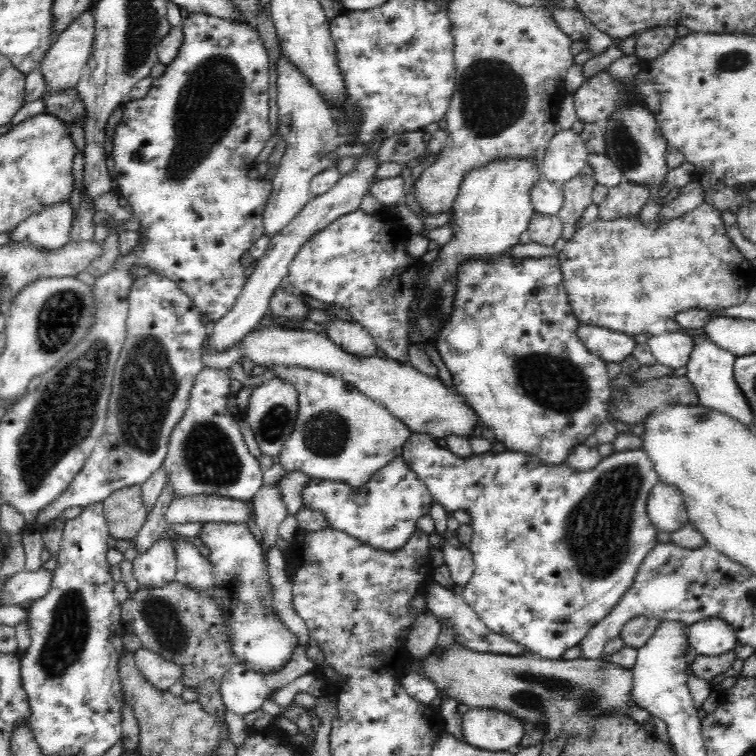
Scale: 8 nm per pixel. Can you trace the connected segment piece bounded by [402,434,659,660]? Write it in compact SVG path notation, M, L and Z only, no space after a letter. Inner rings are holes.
M411 434L403 446L402 455L406 464L430 491L431 498L446 509L448 515L453 515L457 510L465 510L470 517L468 525L472 528L472 537L468 542L467 549L472 554L474 573L472 578L458 590L465 603L472 608L480 617L480 621L492 633L520 644L527 654L536 658L558 660L564 656L564 652L568 648L578 646L584 636L618 604L622 595L634 582L635 574L638 573L646 556L659 543L658 530L652 525L647 512L650 491L658 484L659 478L654 471L653 462L642 448L613 451L612 454L602 457L602 460L594 468L581 473L565 462L552 466L544 465L538 457L528 453L511 452L508 449L501 452L472 453L470 456L460 457L452 453L447 446L436 444L436 441L427 434Z

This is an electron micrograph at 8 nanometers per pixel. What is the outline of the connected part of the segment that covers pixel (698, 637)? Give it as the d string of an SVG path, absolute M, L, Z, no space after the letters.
M720 618L700 620L687 627L687 638L696 655L717 657L737 644L734 630Z

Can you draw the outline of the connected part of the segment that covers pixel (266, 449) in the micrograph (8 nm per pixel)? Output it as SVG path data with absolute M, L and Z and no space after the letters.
M276 377L266 380L253 389L246 412L242 415L248 420L250 430L256 439L261 454L278 456L284 443L292 434L299 411L298 391L287 380Z

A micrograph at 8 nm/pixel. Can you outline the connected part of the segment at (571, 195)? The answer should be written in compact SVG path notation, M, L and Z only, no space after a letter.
M589 163L580 174L562 184L564 204L557 215L562 221L562 239L566 242L573 238L576 220L582 216L584 209L592 204L592 193L596 185L597 178Z

